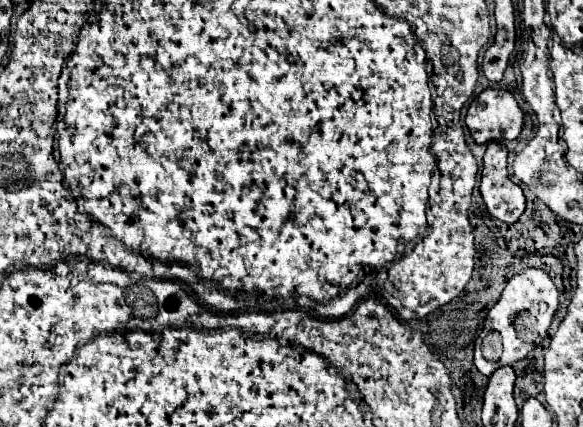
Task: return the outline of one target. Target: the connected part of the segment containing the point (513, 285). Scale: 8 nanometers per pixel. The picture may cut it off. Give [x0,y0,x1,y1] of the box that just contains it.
[480,268,558,370]

